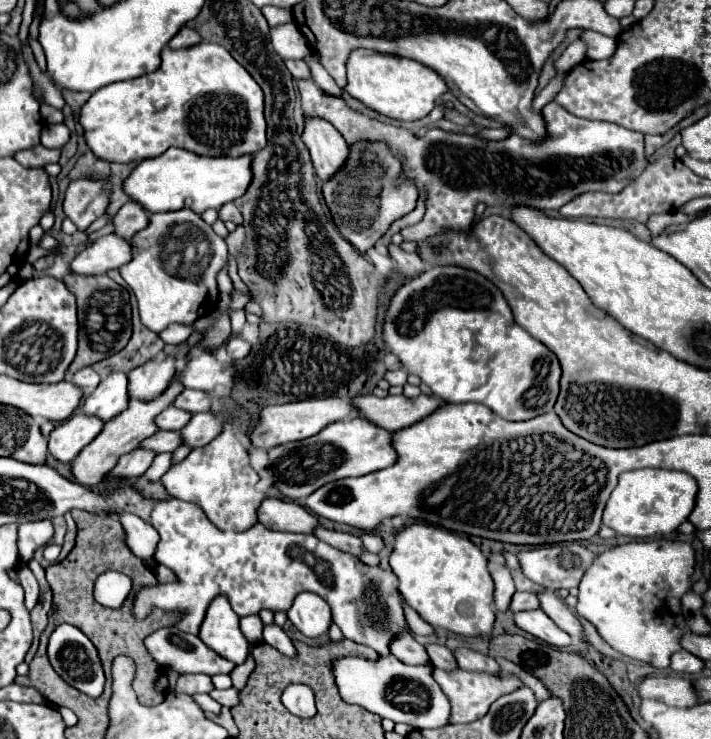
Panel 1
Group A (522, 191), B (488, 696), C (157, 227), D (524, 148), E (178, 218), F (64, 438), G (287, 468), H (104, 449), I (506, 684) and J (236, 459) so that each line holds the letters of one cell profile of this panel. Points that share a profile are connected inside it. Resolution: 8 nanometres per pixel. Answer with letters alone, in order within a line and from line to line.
A D
B I
C E
F
G
H
J

